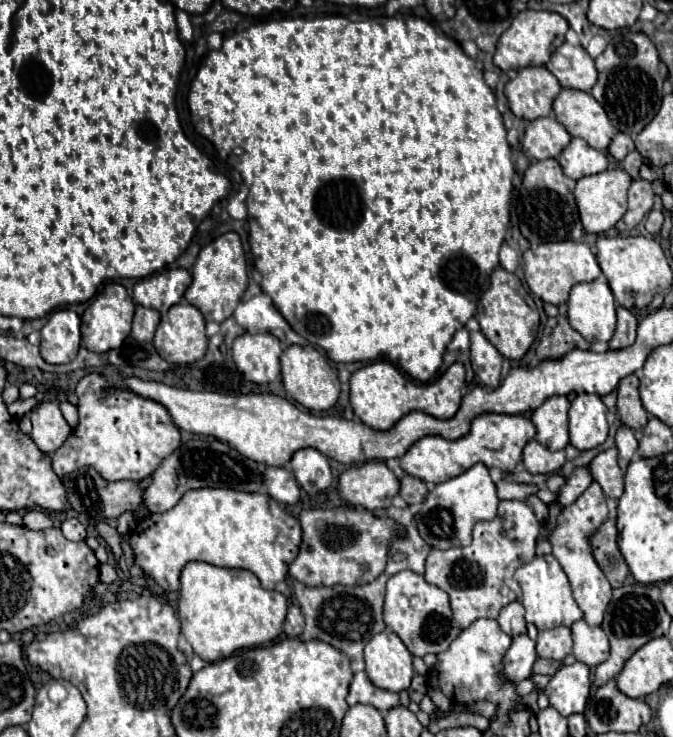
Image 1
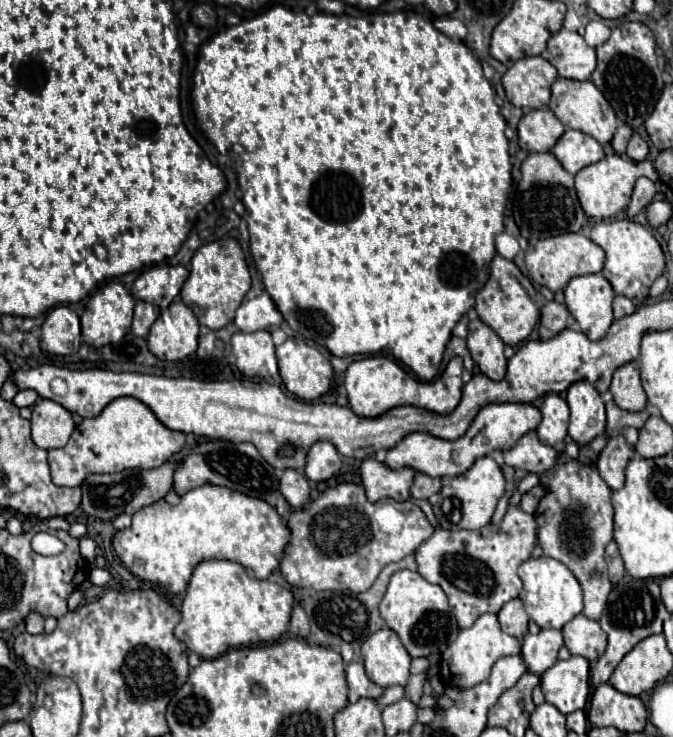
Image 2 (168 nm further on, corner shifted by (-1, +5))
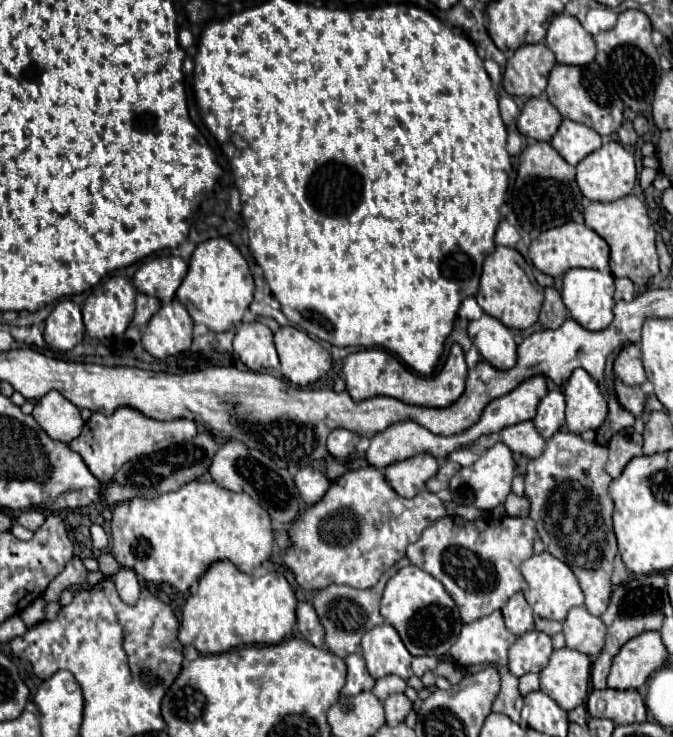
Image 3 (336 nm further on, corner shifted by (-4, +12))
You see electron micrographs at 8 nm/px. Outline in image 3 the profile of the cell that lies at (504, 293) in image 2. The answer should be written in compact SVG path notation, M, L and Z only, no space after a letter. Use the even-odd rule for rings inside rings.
M496 246L496 250L490 256L486 256L476 300L486 314L496 316L504 326L512 330L526 330L538 320L544 296L540 290L534 288L526 272L518 266L518 256L520 254L514 248L506 246Z

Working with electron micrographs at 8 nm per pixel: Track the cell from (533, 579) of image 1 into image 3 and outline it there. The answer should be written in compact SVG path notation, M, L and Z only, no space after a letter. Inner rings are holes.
M542 552L542 554L530 556L528 560L524 560L522 574L524 574L526 584L528 584L528 588L524 590L526 602L532 606L534 614L538 614L540 618L562 622L570 608L584 604L584 592L578 584L578 578L574 576L574 572L570 570L568 564L554 558L550 552Z

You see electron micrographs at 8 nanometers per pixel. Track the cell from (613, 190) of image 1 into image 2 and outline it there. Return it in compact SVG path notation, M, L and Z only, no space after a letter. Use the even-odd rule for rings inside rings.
M611 155L611 157L603 157L601 161L581 169L575 175L575 191L577 191L583 211L591 219L597 219L597 221L611 219L613 215L617 215L619 211L623 211L629 205L633 185L639 177L641 177L641 173L639 173L639 167L635 161L627 161L619 155Z

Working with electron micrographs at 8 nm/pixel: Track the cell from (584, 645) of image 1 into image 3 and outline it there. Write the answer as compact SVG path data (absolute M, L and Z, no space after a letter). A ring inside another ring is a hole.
M584 606L572 608L564 620L562 634L566 636L566 646L578 650L590 658L598 656L604 648L606 628L598 616L592 616Z

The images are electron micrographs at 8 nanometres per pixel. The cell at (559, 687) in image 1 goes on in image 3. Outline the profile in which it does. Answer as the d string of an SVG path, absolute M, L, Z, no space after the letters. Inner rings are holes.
M554 650L548 666L540 672L540 690L562 710L572 710L588 698L590 658L578 650Z

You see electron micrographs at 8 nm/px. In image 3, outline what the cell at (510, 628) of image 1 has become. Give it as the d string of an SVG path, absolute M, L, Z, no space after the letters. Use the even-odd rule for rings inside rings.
M518 592L514 594L508 604L502 608L504 620L506 620L506 628L510 632L514 632L516 636L526 634L530 630L534 630L534 618L532 618L532 608L530 604L524 600L524 594Z

